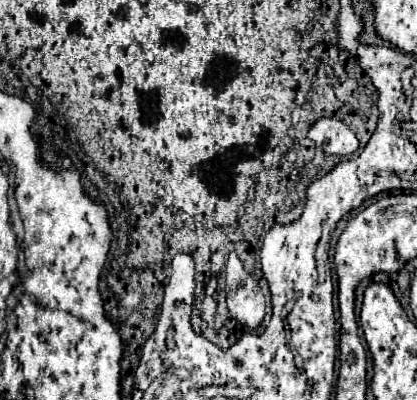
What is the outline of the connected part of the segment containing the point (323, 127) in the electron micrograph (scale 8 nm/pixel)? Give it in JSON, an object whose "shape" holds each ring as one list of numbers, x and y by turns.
{"shape":[[319,118,307,132,307,138,315,142,325,154,349,156,359,148,359,142,351,128,335,118]]}

